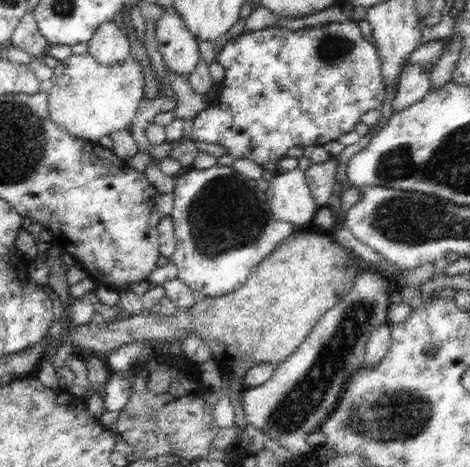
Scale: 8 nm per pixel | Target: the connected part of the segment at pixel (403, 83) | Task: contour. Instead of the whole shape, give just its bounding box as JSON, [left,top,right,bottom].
[391,64,432,113]

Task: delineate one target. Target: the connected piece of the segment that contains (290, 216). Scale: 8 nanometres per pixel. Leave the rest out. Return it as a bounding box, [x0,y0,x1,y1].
[265,168,320,228]

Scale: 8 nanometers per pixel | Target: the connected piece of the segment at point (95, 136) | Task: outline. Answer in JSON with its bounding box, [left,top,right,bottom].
[47,52,144,143]

